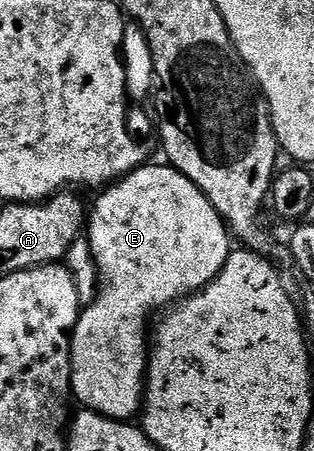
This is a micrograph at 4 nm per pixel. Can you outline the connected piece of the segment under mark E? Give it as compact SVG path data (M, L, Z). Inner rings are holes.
M142 164L136 170L130 172L130 174L126 174L124 178L104 187L98 194L101 195L98 196L97 203L91 206L87 214L87 241L89 250L93 254L93 265L97 267L99 289L96 291L92 301L82 309L77 319L77 327L74 328L71 335L71 345L73 347L71 394L76 401L77 398L81 401L80 405L84 409L93 410L96 414L102 414L108 418L129 420L138 413L143 404L145 376L147 373L147 330L145 334L145 321L148 320L149 313L152 310L159 309L160 306L166 305L165 307L168 307L178 300L184 300L189 295L196 294L197 291L202 290L209 282L212 282L216 278L217 273L225 267L229 259L231 253L231 245L229 246L231 231L225 225L225 220L221 217L221 213L211 204L211 200L207 200L205 193L190 178L183 176L174 166L168 164L162 164L162 166Z

